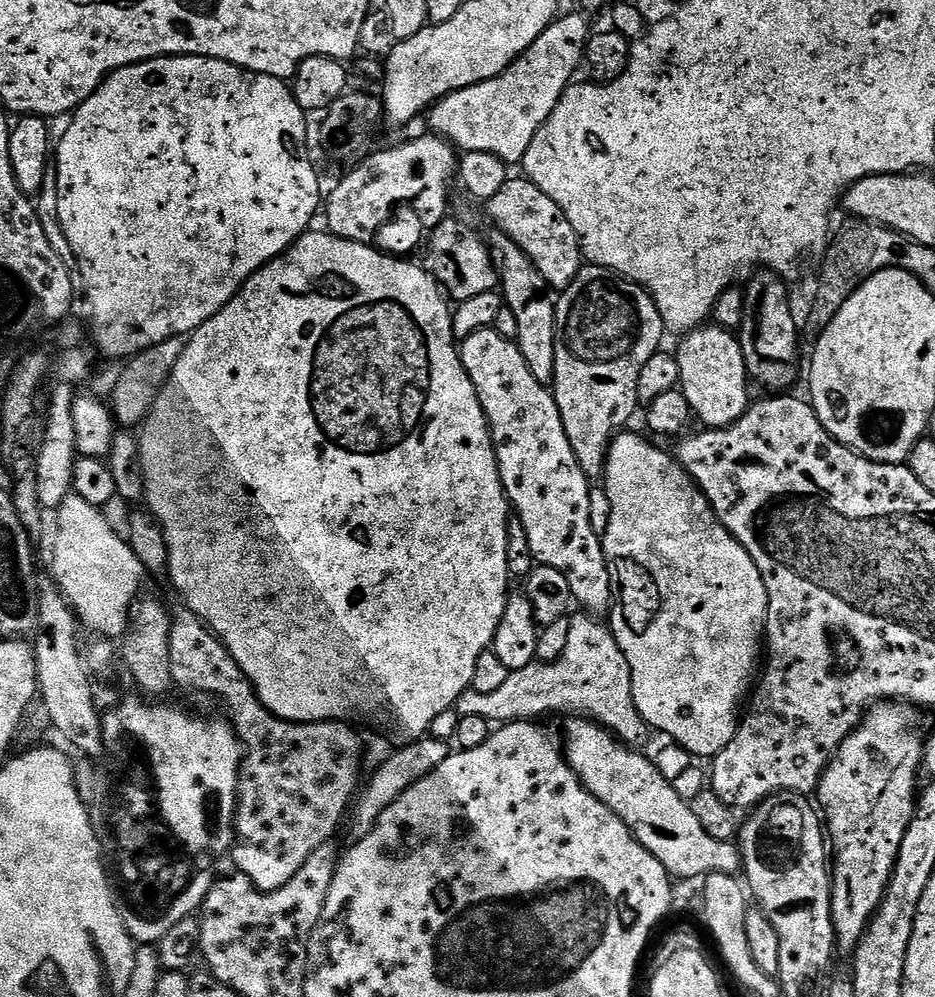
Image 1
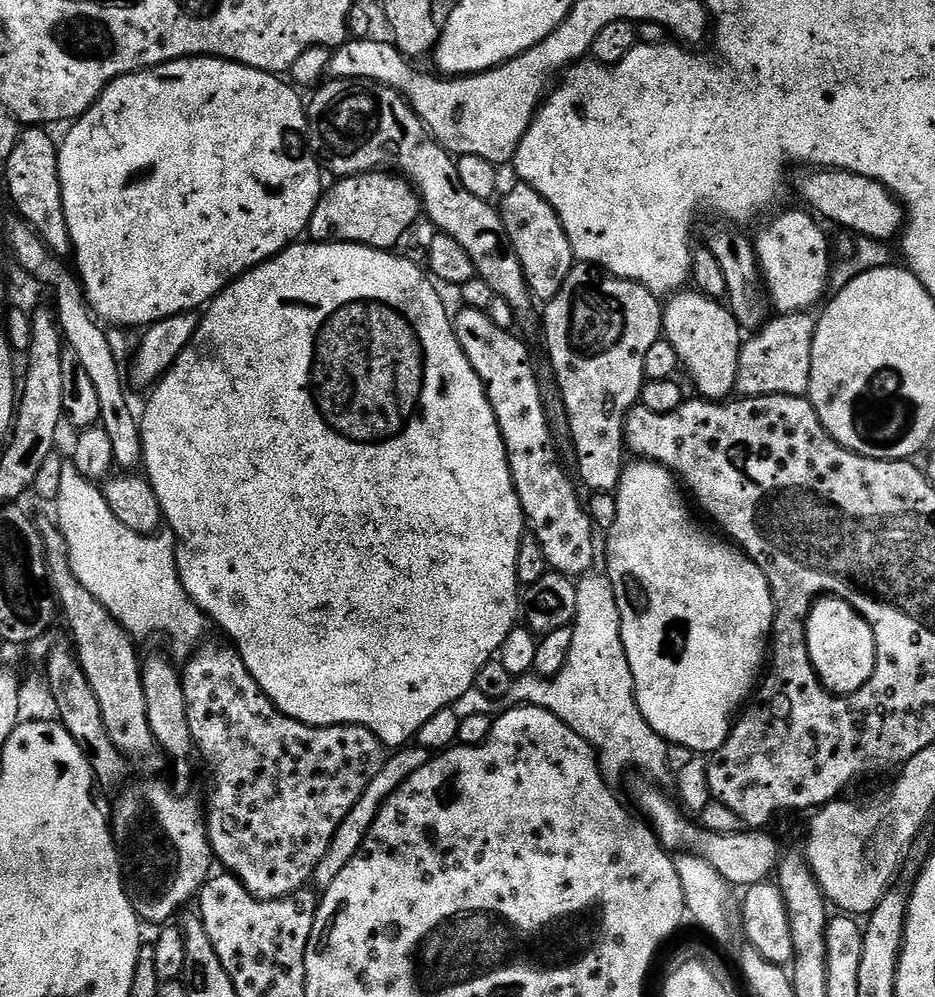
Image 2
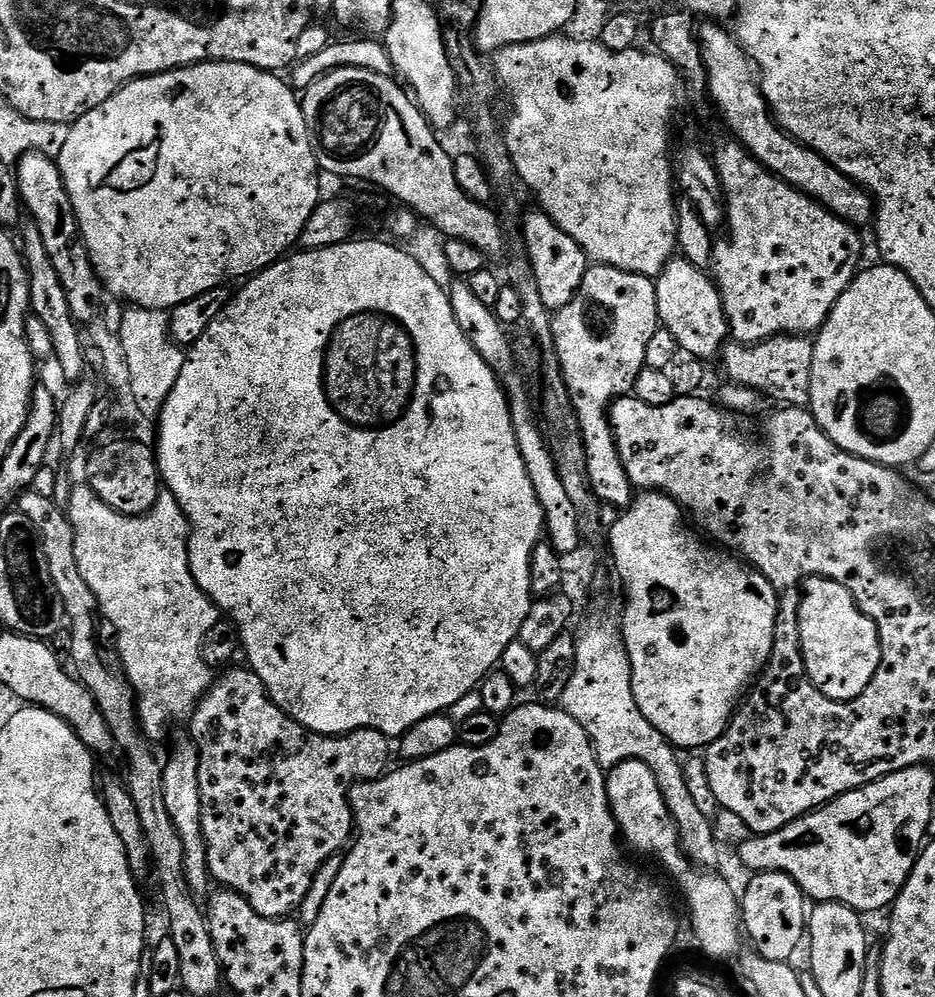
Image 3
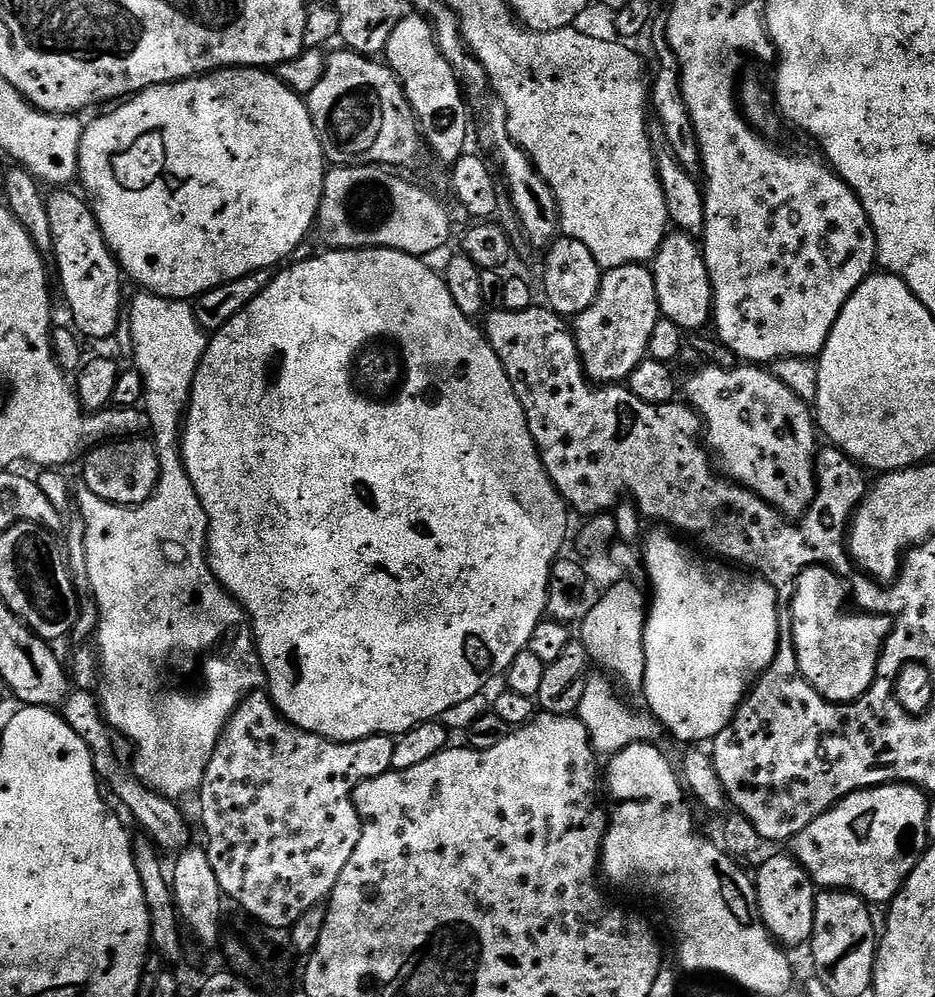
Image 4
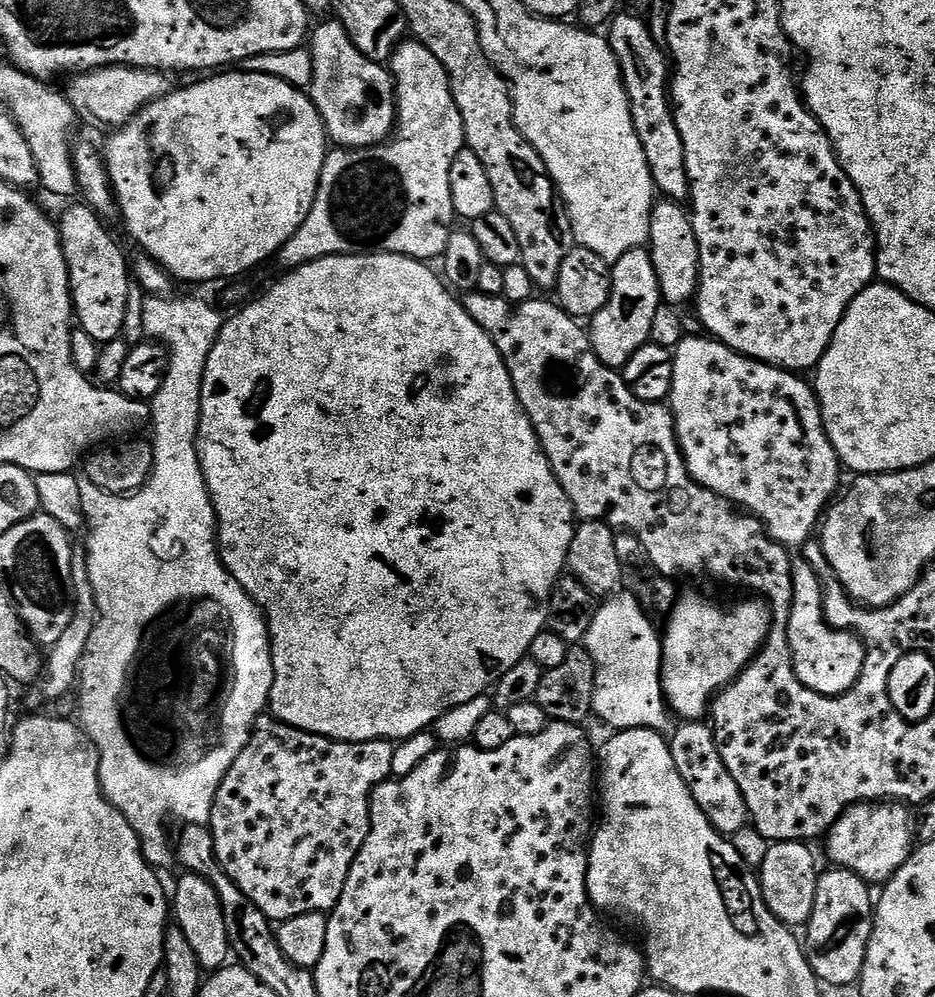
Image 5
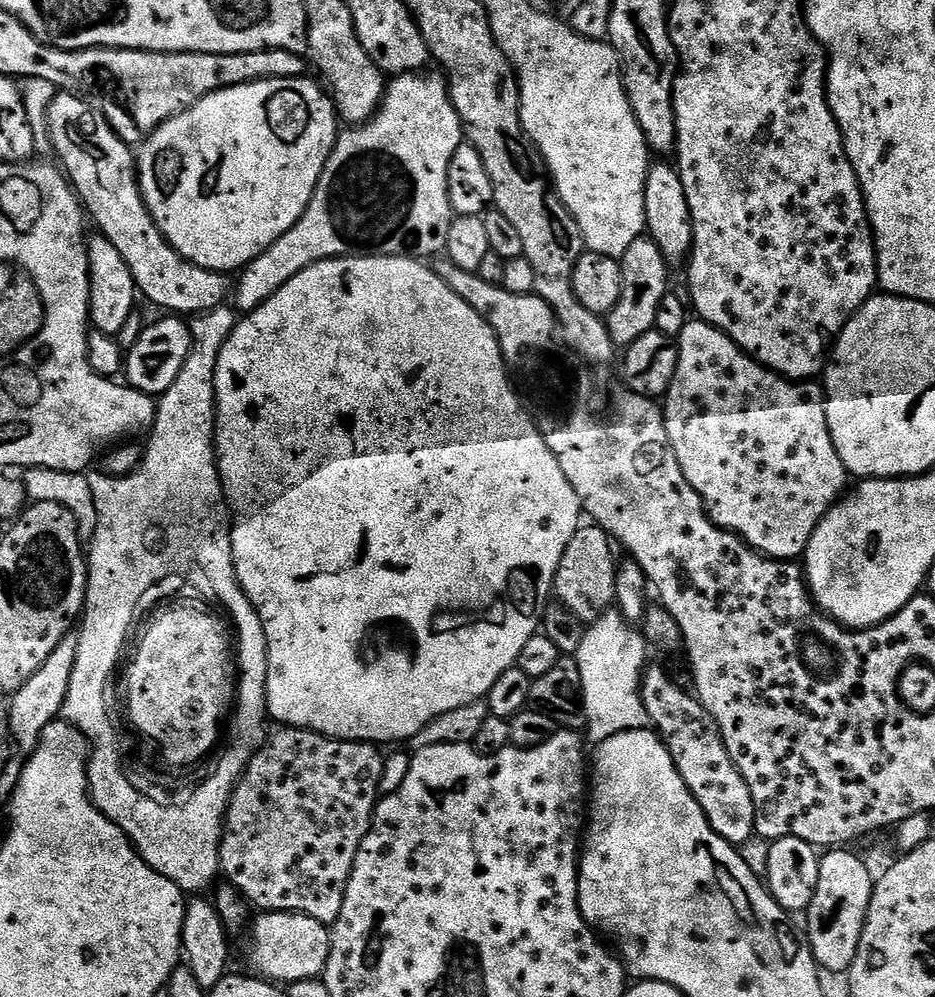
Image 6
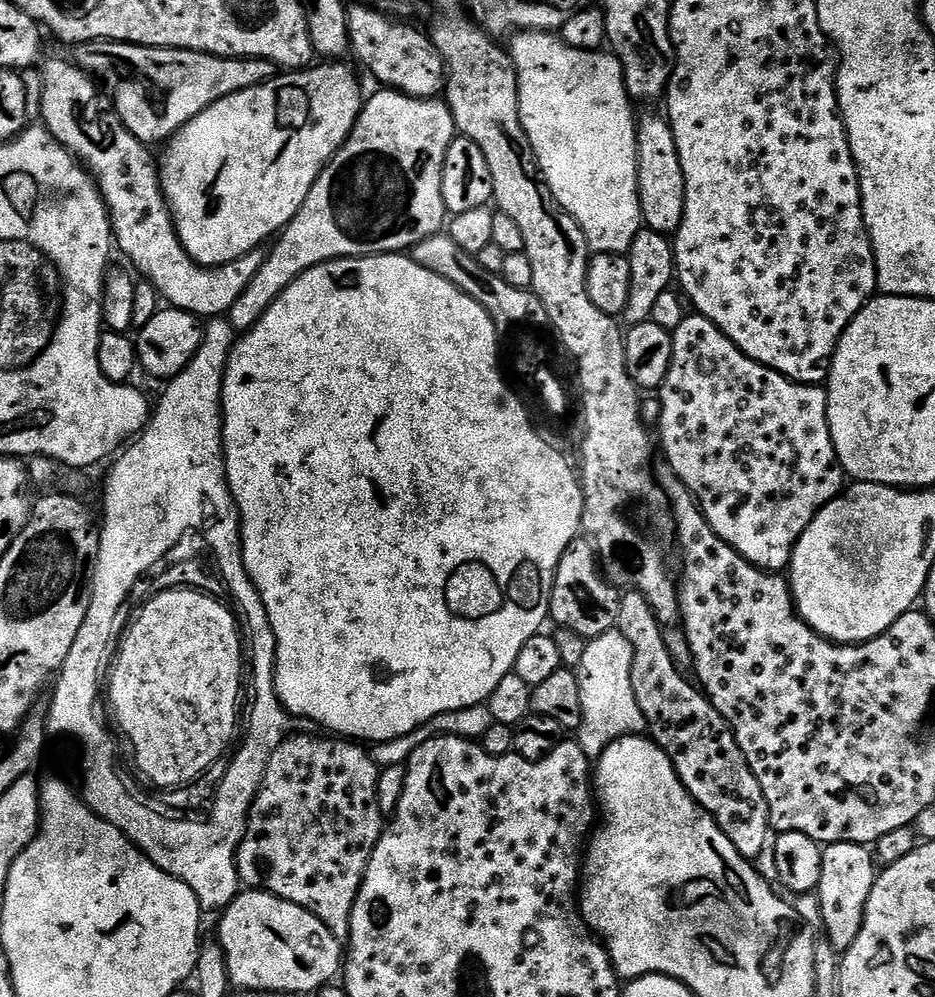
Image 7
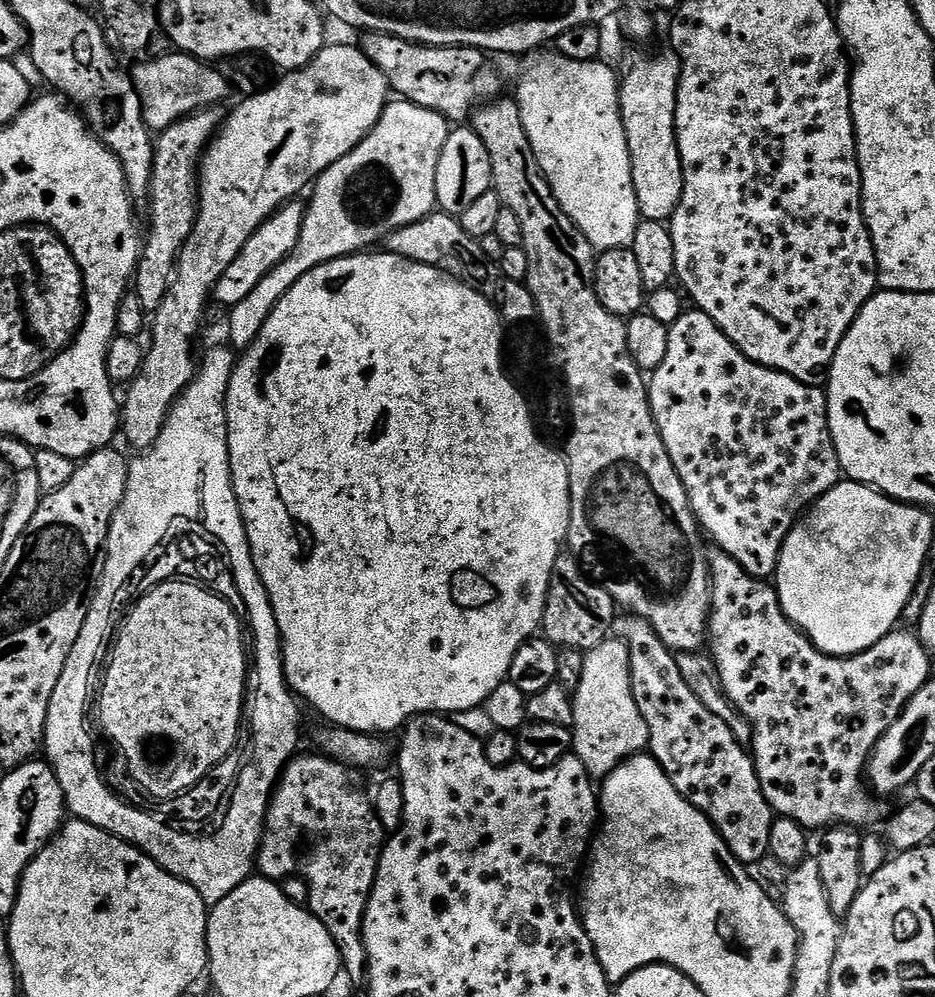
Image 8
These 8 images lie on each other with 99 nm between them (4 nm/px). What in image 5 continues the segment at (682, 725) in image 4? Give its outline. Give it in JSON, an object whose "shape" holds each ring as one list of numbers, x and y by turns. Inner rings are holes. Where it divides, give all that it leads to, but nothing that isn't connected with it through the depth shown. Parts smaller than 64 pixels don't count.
{"shape":[[688,592,685,596,683,593,677,599,672,615,666,621,668,633,665,631,662,636,664,661,660,667,660,680,664,683,664,699,669,709,681,721,707,717,716,693,732,683,760,653,760,649,768,640,773,619,773,613,768,613,767,606,760,600,744,600,733,608,723,608,722,605,715,604,696,592]]}

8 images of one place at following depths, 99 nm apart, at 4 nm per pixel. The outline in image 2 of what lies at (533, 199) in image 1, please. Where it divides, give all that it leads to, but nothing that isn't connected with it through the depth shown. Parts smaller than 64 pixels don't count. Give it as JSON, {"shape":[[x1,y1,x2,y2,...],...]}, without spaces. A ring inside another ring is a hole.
{"shape":[[516,182,516,185,499,201,498,211,512,239,514,250,520,259,520,265,524,267,524,277,529,285,536,286,541,280,544,284,567,284,568,277,573,275,574,255,570,246,570,238,550,202,538,194,528,184]]}

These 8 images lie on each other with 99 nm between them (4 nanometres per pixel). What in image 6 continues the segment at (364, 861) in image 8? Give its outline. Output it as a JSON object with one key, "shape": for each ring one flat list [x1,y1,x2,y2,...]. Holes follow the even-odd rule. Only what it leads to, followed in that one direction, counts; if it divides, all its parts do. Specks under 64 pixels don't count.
{"shape":[[276,726,265,735,264,744,254,754,254,758,250,758,250,762,246,766,246,770,242,774,242,778,236,783,236,789,232,791,232,797,228,803,228,813,224,816,224,836,220,840,220,870,223,879,227,883,236,887,236,891,248,901,249,905,255,906,257,909,265,912,301,912,303,916,313,916,318,922,322,922,326,926,331,926,336,923,338,914,342,910,342,902,346,898,346,886,350,882,350,874,354,870,354,858,358,854,358,850,362,846,362,842,366,838,366,834,372,829,372,815,376,813,376,802,381,795,380,779,383,776,383,766,385,764,385,757,382,755,381,749,374,744,367,744,364,740,335,740,329,736,323,736,317,732,312,732,309,728,289,728,287,726]]}

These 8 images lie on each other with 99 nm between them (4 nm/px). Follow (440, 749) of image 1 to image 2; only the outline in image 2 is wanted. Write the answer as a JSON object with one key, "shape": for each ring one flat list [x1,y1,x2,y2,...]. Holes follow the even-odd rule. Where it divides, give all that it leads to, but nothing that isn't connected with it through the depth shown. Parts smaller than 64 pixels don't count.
{"shape":[[405,746,393,751,391,755,385,759,384,764,378,770,378,774,374,774,374,778,366,786,362,798,358,798,358,802,354,802,350,814,346,814,346,818,342,818,342,826,338,826,338,830,330,842,330,850,326,850,326,854,322,854,322,862,318,862,314,877,314,884,317,884,317,886,315,885,317,889,323,890,328,888,330,882,334,882,334,878,338,878,338,874,342,874,342,870,346,870,346,862,350,862,350,858,354,858,354,854,358,854,362,842,366,842,366,834,370,830,372,823,375,822,381,806,383,806,419,768,426,766,429,759,430,752,419,746]]}

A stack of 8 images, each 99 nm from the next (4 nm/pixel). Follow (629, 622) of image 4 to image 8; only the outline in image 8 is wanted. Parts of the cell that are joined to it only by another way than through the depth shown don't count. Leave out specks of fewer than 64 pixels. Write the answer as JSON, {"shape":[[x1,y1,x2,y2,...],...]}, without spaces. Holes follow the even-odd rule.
{"shape":[[619,638,602,641,584,657,582,678,572,701,572,747,593,778,608,776,623,760,639,756,648,748,646,718,642,718,638,702,634,702,629,666,628,646]]}

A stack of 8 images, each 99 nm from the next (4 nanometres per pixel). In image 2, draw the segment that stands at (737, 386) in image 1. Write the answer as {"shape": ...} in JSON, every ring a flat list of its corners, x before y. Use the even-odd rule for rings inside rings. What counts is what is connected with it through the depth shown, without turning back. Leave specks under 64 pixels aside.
{"shape":[[680,290,663,305,663,339,674,346,683,371,705,400,724,402,736,392,736,375,742,345,742,329,731,307,699,290]]}

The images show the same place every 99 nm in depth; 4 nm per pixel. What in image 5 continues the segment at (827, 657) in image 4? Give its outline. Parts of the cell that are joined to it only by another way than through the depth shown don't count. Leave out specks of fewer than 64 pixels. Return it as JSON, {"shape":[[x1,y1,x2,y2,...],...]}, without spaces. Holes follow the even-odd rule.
{"shape":[[793,559,790,564,790,582,792,584,792,606,789,616,786,616,785,639,791,648,792,664,798,680,810,690,823,696,841,696,855,686,865,666,865,648,862,640,851,631,837,630,824,617,824,587,812,568,804,560]]}

